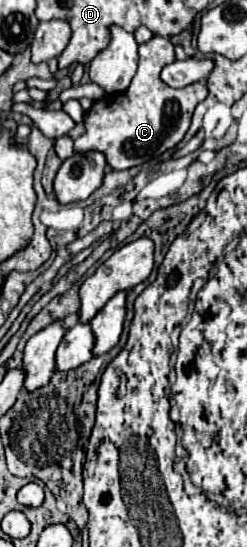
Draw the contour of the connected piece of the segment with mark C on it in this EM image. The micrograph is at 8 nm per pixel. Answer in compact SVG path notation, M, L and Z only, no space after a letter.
M153 35L147 43L139 45L139 69L131 85L123 93L107 93L95 101L85 113L85 133L75 139L75 151L101 151L107 163L121 171L143 165L165 151L173 149L187 133L193 109L209 95L205 83L191 83L173 89L161 81L161 69L175 59L173 43L167 37Z

